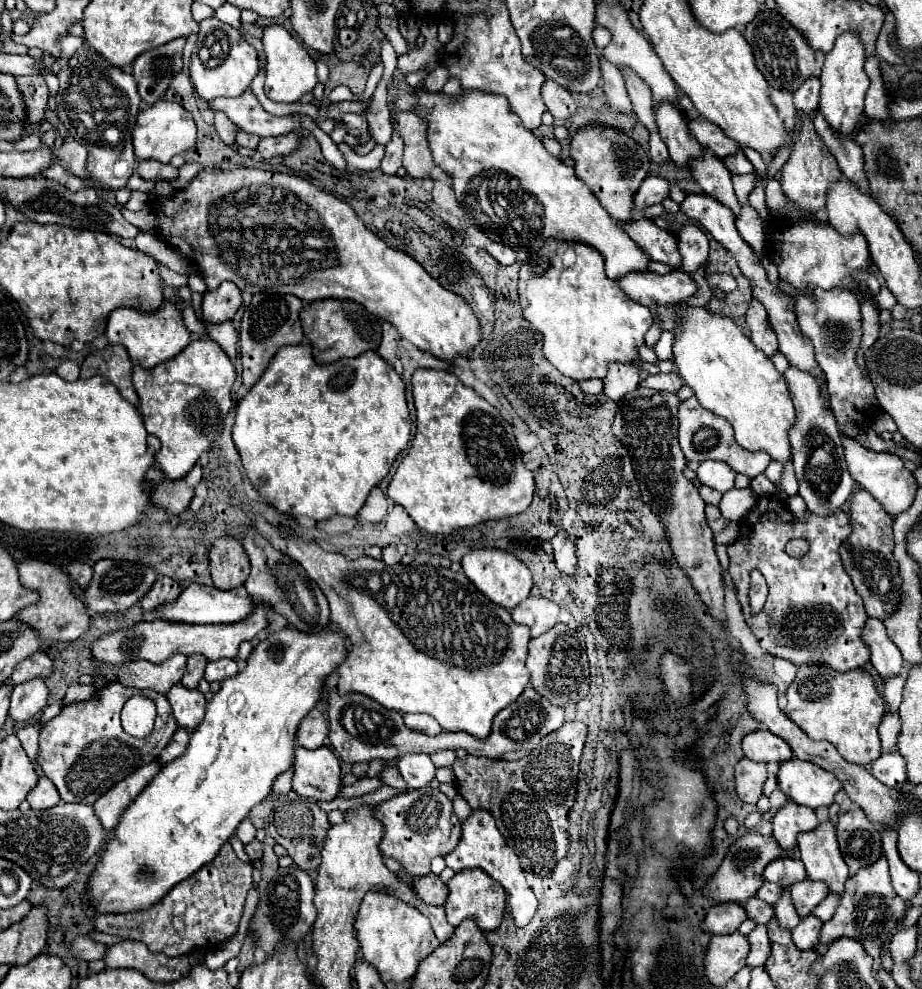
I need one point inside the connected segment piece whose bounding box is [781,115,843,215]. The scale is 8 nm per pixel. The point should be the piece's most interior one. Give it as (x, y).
(811, 170)

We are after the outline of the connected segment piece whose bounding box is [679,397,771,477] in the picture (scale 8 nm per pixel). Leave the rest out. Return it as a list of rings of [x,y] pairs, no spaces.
[[[695,397],[687,399],[681,403],[679,407],[679,445],[685,453],[687,461],[707,461],[707,459],[715,459],[715,461],[725,461],[729,463],[737,473],[745,473],[749,477],[761,475],[771,457],[765,451],[747,451],[743,447],[739,447],[731,435],[731,423],[727,423],[727,419],[719,419],[719,415],[699,407],[699,401]]]

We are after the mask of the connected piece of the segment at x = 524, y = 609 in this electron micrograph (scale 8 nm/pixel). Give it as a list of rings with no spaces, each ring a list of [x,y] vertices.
[[[527,597],[511,611],[511,615],[515,623],[527,625],[531,629],[531,637],[539,637],[557,623],[559,605],[547,601],[545,597]]]

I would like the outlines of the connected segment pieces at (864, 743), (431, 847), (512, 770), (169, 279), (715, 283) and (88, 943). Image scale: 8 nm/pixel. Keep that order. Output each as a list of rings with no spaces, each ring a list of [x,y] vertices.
[[[799,667],[795,681],[787,689],[787,701],[787,717],[811,739],[833,743],[843,759],[865,767],[881,755],[877,727],[885,713],[885,701],[867,671],[853,669],[837,673],[827,667]]]
[[[433,787],[399,793],[397,797],[379,803],[373,813],[385,829],[381,839],[381,853],[401,861],[407,873],[413,877],[429,875],[431,859],[437,855],[445,857],[461,839],[461,823],[453,813],[453,803],[447,799],[447,795]]]
[[[565,721],[563,727],[543,737],[539,747],[519,761],[467,755],[453,763],[461,797],[471,809],[485,809],[493,815],[507,845],[519,855],[523,871],[547,877],[569,851],[569,811],[575,803],[585,737],[585,723]]]
[[[161,267],[161,277],[165,281],[165,285],[171,285],[171,287],[183,287],[187,285],[187,275],[179,275],[167,267]]]
[[[715,273],[715,275],[709,275],[707,281],[709,281],[711,287],[719,287],[723,293],[729,293],[729,291],[737,289],[737,281],[735,281],[733,275],[719,275],[719,273]]]
[[[77,937],[71,945],[71,951],[77,959],[83,961],[95,961],[95,959],[103,959],[107,953],[107,945],[93,941],[91,937]]]

